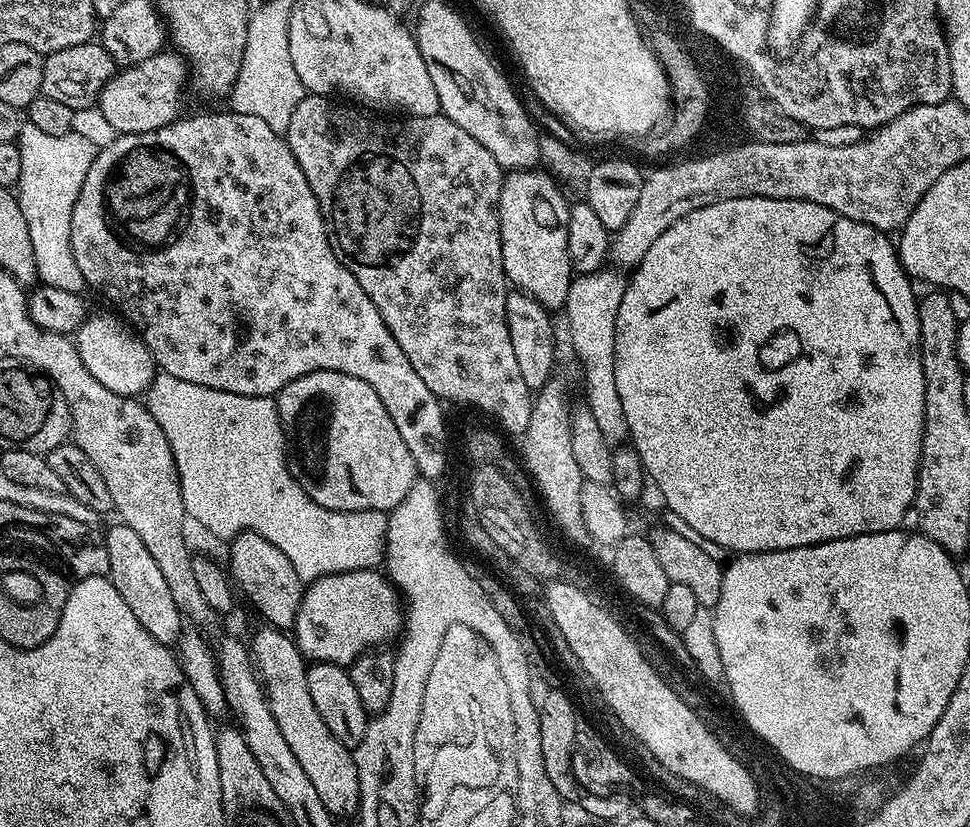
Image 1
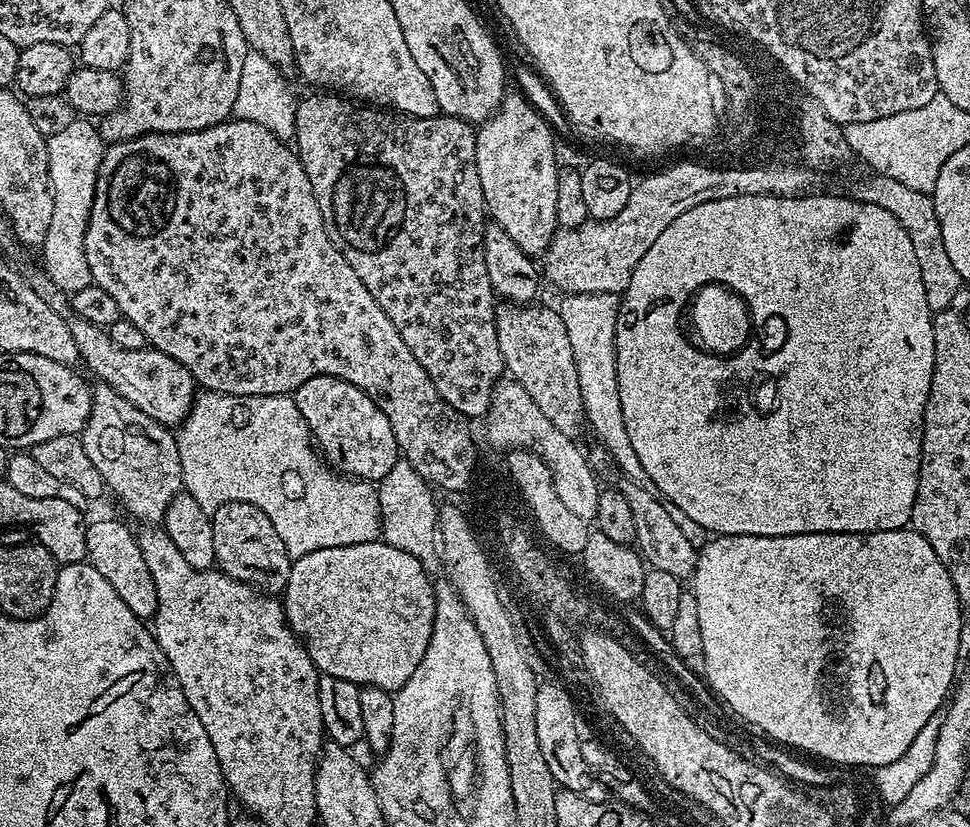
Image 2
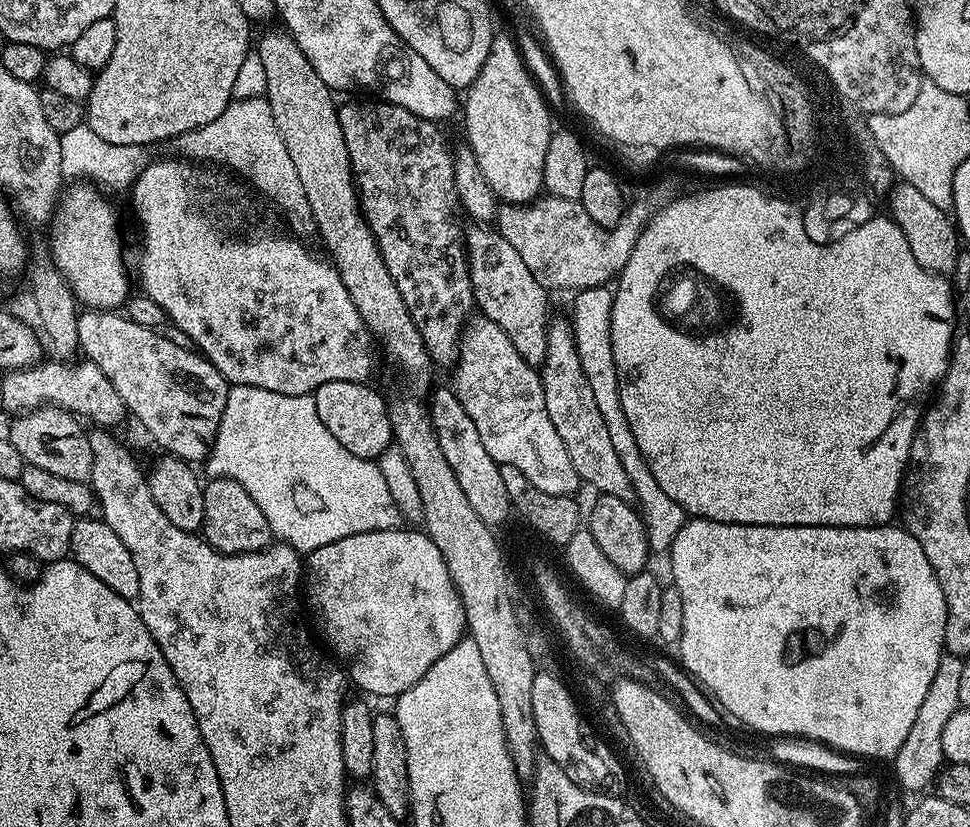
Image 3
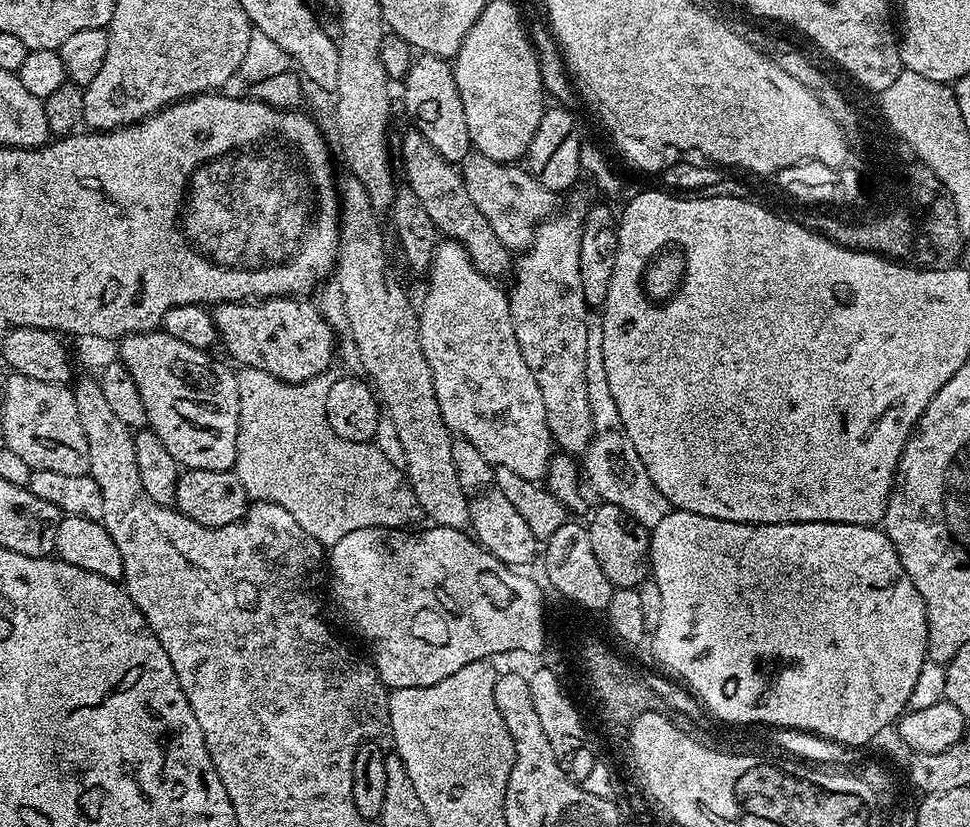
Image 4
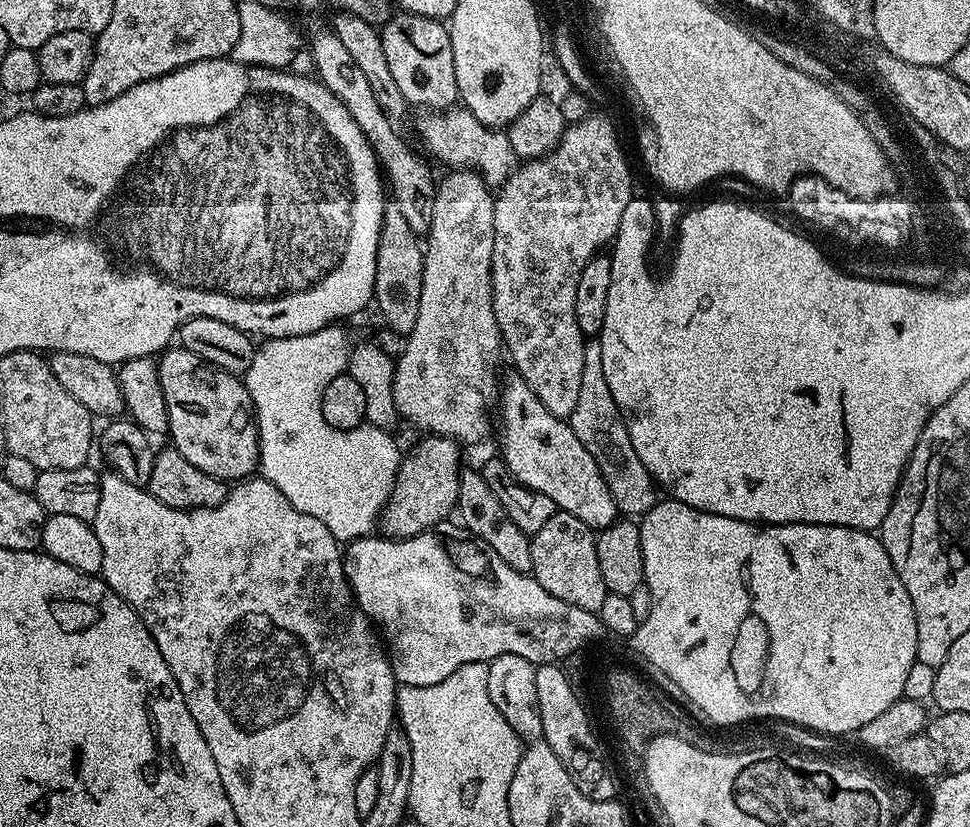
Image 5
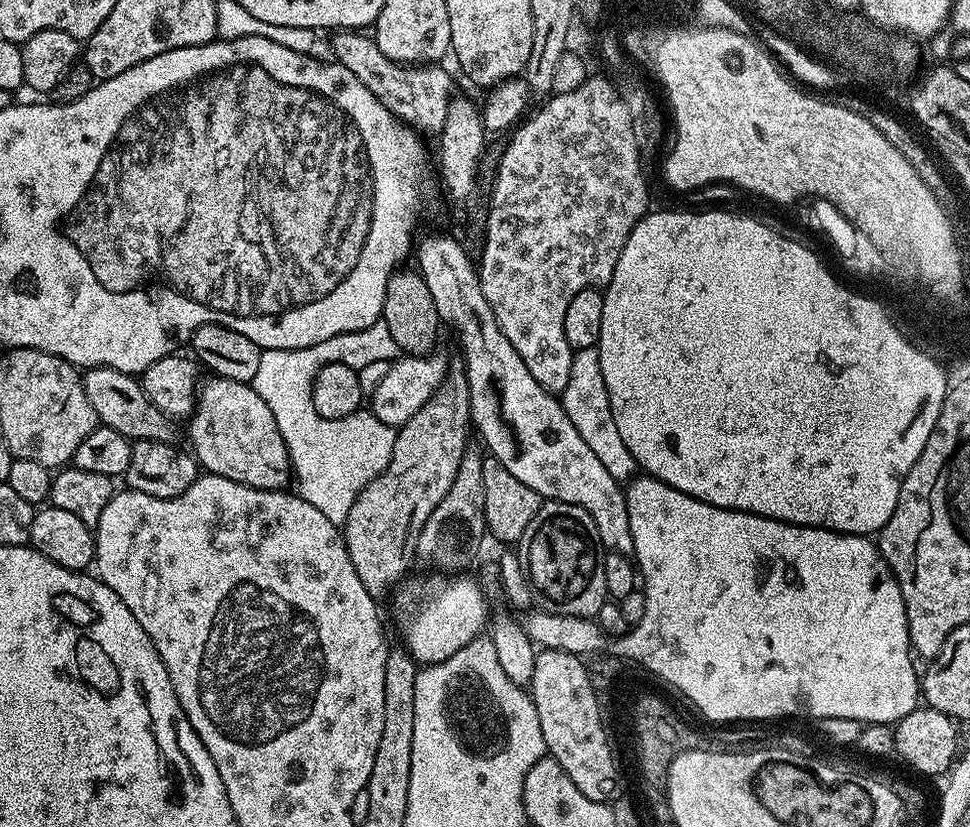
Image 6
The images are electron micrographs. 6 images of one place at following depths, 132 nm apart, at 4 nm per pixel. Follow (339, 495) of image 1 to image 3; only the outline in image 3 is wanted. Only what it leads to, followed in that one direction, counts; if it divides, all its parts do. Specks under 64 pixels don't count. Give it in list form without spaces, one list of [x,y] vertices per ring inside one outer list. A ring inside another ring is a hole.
[[[326,382],[316,388],[314,395],[318,406],[318,418],[322,418],[322,426],[326,426],[326,430],[330,430],[330,434],[334,434],[334,438],[338,438],[338,442],[342,442],[346,450],[350,450],[350,454],[358,454],[358,458],[376,460],[393,443],[392,427],[385,397],[380,397],[374,389],[368,387],[372,386],[358,382]]]

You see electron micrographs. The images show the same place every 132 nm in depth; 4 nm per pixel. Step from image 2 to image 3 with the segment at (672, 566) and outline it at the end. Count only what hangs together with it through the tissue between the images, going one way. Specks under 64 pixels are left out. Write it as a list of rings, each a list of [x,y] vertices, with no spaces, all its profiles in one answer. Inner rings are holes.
[[[553,319],[549,323],[546,358],[539,373],[542,390],[546,394],[546,410],[550,414],[550,422],[554,422],[554,430],[558,430],[558,438],[562,438],[562,446],[566,446],[566,454],[570,454],[570,463],[574,470],[578,470],[581,481],[587,487],[589,484],[590,487],[597,488],[597,493],[631,501],[633,495],[630,478],[626,478],[626,470],[622,470],[622,462],[618,462],[618,454],[614,454],[614,442],[610,442],[606,421],[598,411],[590,382],[586,382],[582,362],[578,362],[572,326],[567,319]]]

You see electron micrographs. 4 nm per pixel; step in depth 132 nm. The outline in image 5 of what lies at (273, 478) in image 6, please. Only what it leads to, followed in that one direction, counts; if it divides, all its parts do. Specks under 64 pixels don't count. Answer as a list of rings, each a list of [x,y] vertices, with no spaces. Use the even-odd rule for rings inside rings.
[[[172,346],[159,357],[162,394],[168,411],[171,447],[206,474],[225,482],[251,477],[260,463],[260,435],[256,432],[252,399],[243,379],[223,372],[190,350]]]

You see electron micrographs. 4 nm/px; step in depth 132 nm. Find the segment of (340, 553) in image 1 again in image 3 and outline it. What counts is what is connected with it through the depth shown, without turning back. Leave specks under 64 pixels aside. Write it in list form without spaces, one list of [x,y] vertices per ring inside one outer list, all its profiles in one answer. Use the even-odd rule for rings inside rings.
[[[231,385],[207,464],[209,477],[225,476],[238,482],[266,514],[273,537],[301,554],[350,538],[350,534],[402,524],[379,463],[350,454],[322,426],[315,395],[274,394],[258,386]]]

